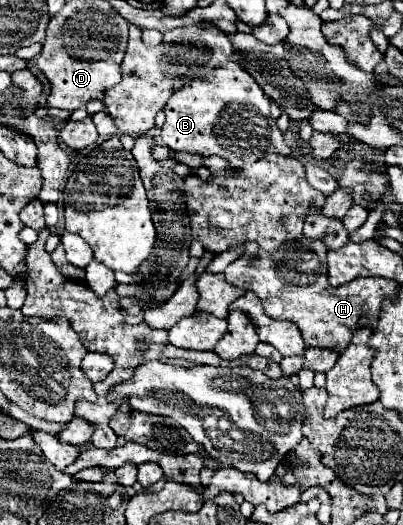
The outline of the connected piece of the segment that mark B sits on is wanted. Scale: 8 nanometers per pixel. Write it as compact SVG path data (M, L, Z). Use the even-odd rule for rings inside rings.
M235 61L215 67L205 77L185 83L185 87L171 95L165 105L161 137L171 151L187 151L201 157L219 155L231 163L255 163L267 153L291 153L269 113L269 99L265 99L255 79Z

